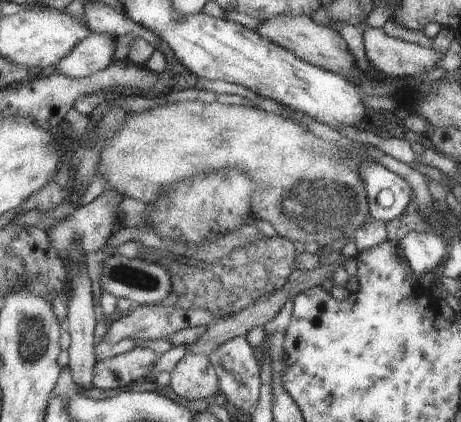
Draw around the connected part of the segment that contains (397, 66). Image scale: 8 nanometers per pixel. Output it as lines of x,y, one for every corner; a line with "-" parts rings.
366,26
363,41
367,59
388,77
421,74
434,68
436,62
444,57
431,47
390,37
382,27

